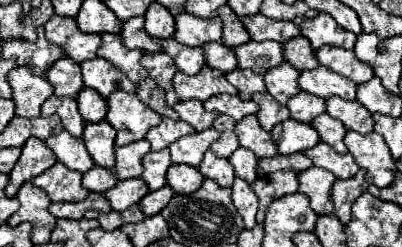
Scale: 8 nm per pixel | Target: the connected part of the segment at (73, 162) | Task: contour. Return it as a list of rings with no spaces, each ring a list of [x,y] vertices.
[[[63,130],[57,136],[47,138],[45,144],[55,152],[57,160],[61,164],[65,164],[67,168],[71,168],[71,170],[77,170],[77,172],[83,174],[83,172],[87,172],[95,166],[95,162],[91,160],[87,148],[83,146],[83,140],[71,136],[67,130]]]

